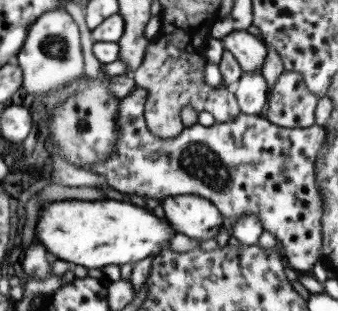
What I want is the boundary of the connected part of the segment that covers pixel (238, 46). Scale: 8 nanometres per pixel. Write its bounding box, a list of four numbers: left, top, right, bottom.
[222,31,266,71]

